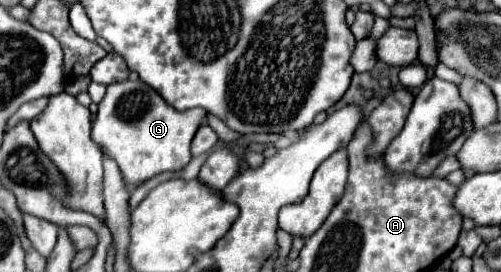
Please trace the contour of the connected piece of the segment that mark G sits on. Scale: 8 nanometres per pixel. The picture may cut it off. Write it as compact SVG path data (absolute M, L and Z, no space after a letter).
M124 80L110 84L98 104L92 138L116 160L126 184L138 186L160 172L182 170L190 162L190 142L206 114L208 112L202 108L180 112L166 104L164 98L142 80Z

